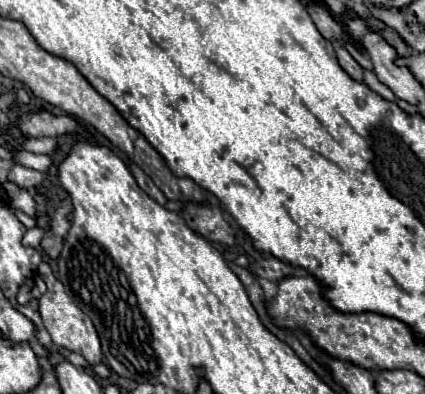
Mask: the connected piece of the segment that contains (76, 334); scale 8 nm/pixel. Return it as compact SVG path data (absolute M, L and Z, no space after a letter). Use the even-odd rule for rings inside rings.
M43 260L39 264L39 274L41 274L41 278L47 284L47 294L43 294L39 298L39 312L41 312L43 324L45 324L47 332L51 334L53 342L57 346L63 346L67 350L73 350L73 352L81 354L89 364L101 362L101 356L103 356L101 354L101 344L99 344L99 336L97 336L97 330L95 330L91 318L85 312L81 312L79 306L67 296L63 284L55 278L55 274L53 274L53 270L51 270L51 266L49 266L47 260Z

